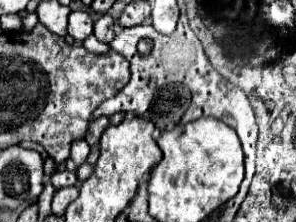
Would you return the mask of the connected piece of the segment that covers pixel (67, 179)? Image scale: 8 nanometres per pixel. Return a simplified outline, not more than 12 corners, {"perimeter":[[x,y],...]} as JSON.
{"perimeter":[[56,171],[52,185],[56,189],[76,185],[76,173]]}

